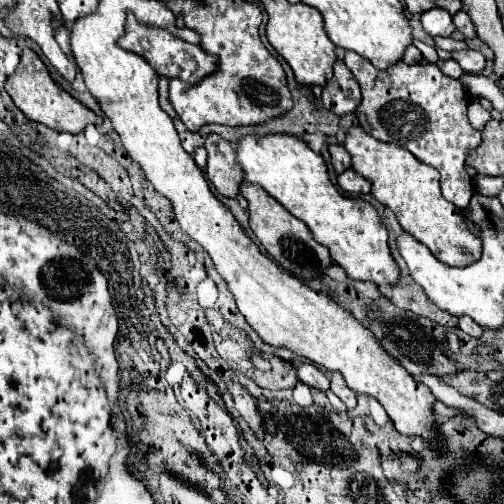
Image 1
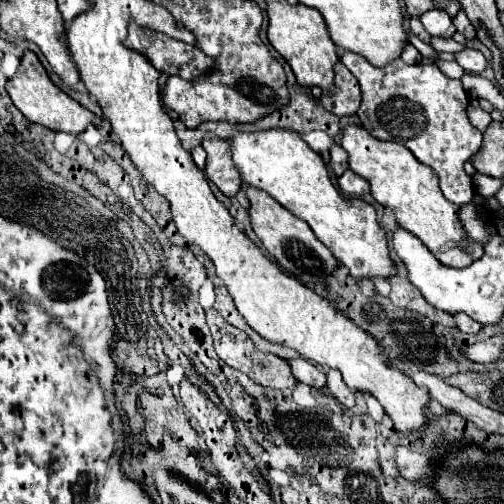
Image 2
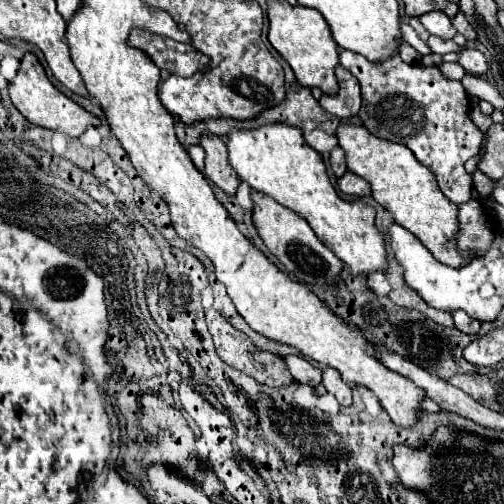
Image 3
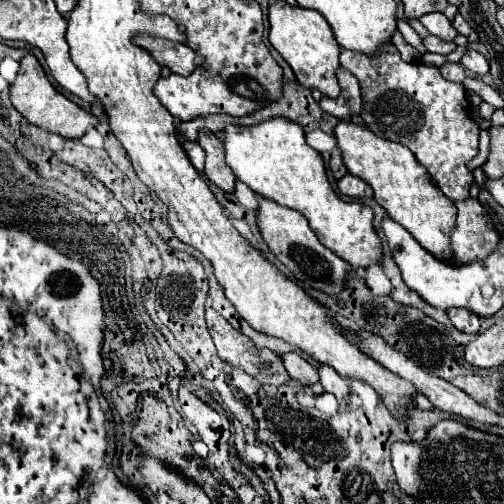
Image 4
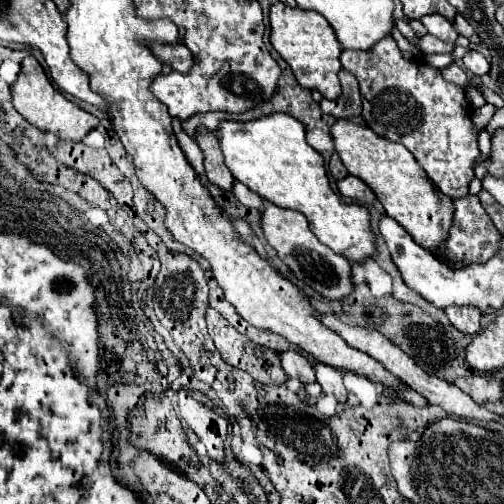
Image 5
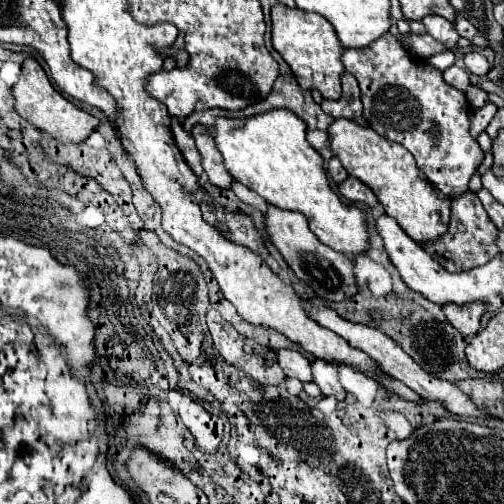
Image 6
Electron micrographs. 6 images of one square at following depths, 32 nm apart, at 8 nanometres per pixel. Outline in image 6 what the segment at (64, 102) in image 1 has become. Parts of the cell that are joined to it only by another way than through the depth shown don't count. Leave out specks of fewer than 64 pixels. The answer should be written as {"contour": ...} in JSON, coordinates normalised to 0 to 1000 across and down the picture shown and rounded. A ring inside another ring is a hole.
{"contour":[[[52,115],[44,123],[44,143],[40,143],[36,163],[24,171],[24,187],[28,187],[28,214],[32,214],[32,222],[44,234],[52,234],[60,246],[67,246],[75,258],[103,266],[123,286],[139,286],[139,282],[159,286],[194,250],[194,234],[190,230],[151,214],[115,179],[107,179],[107,171],[99,167],[91,143],[83,139],[83,131],[67,115]]]}

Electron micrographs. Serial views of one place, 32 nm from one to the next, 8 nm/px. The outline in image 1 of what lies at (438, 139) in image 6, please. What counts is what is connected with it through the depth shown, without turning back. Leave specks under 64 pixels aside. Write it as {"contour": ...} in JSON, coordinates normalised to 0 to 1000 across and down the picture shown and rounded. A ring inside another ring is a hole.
{"contour":[[[687,103],[683,123],[718,175],[718,202],[702,222],[714,250],[746,278],[790,286],[833,321],[861,329],[877,349],[877,389],[901,409],[925,413],[940,385],[940,365],[921,317],[925,302],[952,286],[952,262],[929,242],[929,194],[917,163],[873,147],[865,127],[810,131],[790,123],[770,139],[750,139],[706,103]]]}

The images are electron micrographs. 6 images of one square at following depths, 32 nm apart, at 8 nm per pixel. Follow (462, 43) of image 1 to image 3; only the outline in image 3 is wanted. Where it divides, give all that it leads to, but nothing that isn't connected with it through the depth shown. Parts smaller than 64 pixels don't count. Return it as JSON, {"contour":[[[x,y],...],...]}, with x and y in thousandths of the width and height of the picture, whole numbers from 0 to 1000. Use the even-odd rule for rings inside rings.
{"contour":[[[853,71],[853,75],[849,75],[849,91],[853,91],[857,103],[865,103],[865,107],[913,103],[913,99],[917,99],[917,91],[909,91],[901,79],[877,79],[877,75],[865,75],[865,71]]]}

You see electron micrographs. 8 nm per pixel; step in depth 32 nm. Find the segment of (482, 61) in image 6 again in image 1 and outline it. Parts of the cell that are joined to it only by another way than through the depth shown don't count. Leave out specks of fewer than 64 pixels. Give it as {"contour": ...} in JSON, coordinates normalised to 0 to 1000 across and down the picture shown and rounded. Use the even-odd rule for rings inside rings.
{"contour":[[[913,99],[913,103],[893,103],[893,107],[913,127],[913,135],[929,147],[952,147],[964,127],[960,111],[944,99]]]}

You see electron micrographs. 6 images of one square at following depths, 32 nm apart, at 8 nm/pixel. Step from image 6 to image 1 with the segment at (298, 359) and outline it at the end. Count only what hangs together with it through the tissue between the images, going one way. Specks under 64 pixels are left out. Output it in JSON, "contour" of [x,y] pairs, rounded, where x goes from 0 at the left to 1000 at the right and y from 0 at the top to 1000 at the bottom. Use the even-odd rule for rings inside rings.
{"contour":[[[583,718],[583,730],[591,738],[591,750],[603,762],[611,762],[611,766],[635,774],[635,778],[651,778],[655,774],[655,754],[651,754],[643,734],[627,730],[623,722],[591,722],[591,718]]]}

